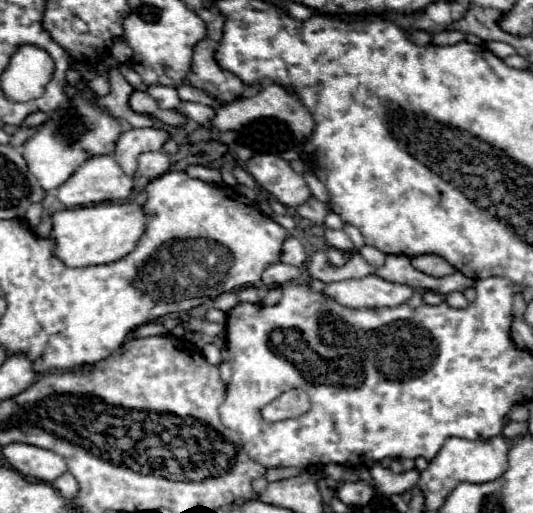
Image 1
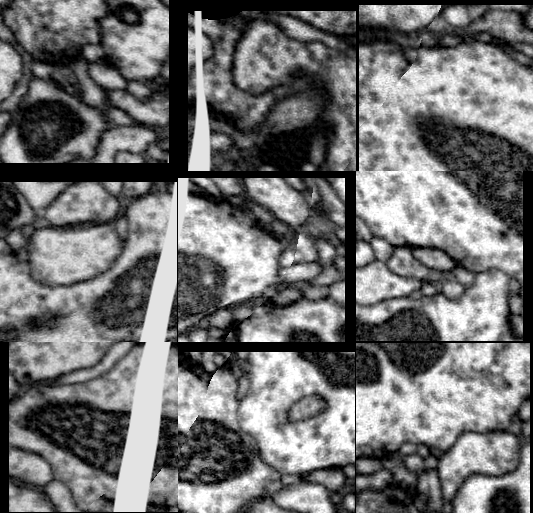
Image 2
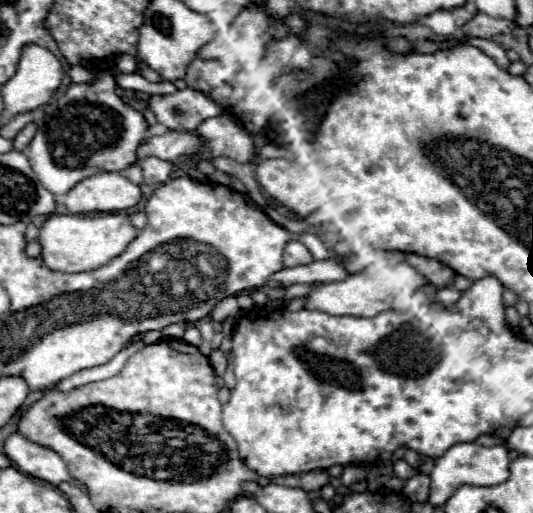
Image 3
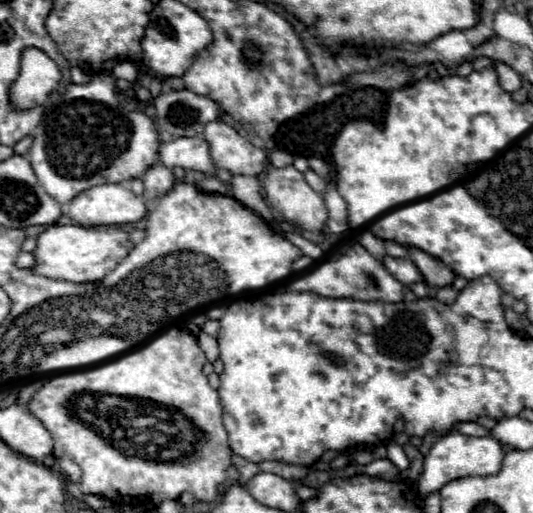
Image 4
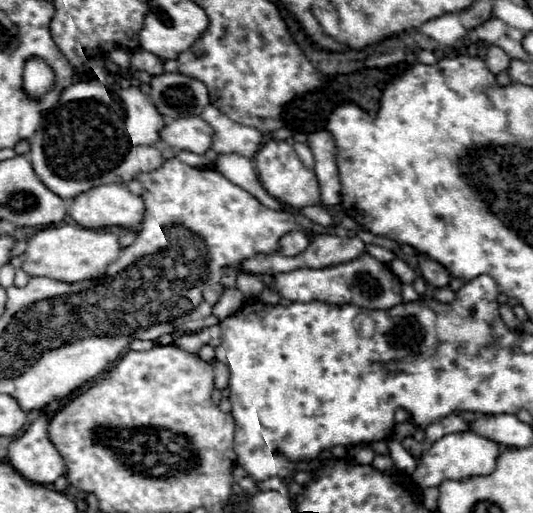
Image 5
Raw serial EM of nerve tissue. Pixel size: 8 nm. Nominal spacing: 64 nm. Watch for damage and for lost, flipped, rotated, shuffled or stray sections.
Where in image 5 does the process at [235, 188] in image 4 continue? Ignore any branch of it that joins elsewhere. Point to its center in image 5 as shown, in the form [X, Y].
[238, 168]

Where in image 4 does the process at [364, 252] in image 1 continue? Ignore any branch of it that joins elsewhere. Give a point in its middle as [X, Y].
[377, 247]

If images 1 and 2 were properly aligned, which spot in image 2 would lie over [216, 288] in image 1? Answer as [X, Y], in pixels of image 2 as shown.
[211, 304]

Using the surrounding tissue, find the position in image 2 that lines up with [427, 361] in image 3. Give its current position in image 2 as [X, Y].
[431, 350]

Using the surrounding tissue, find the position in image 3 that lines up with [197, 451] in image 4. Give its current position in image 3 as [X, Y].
[205, 465]

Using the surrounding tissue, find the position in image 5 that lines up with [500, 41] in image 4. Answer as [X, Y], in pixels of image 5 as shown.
[490, 18]

